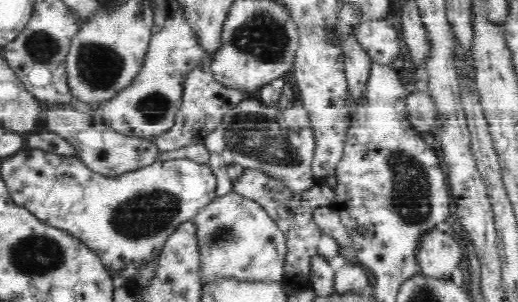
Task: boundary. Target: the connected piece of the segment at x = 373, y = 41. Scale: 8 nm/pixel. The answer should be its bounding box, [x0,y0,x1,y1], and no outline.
[357,20,402,67]

